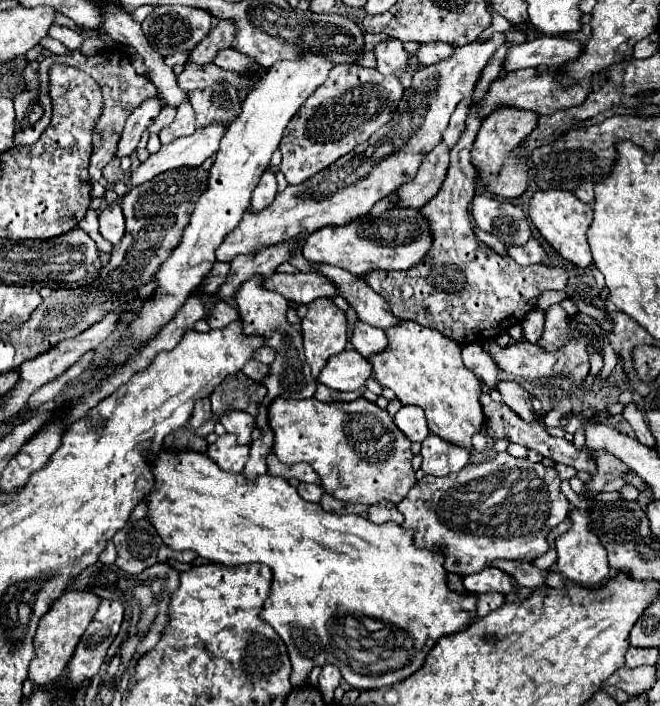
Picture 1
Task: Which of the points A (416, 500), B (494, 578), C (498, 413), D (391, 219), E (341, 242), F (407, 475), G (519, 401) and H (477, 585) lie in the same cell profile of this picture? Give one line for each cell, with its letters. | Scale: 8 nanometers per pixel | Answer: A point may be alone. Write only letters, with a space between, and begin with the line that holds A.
A
B H
C
D E
F
G

